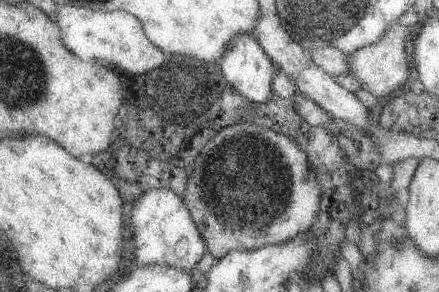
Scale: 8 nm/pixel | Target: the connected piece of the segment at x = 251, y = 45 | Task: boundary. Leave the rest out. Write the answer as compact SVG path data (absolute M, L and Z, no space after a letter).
M252 34L236 37L236 40L229 44L229 49L223 54L217 65L222 71L222 79L226 79L228 86L248 102L260 104L269 101L273 97L271 82L278 71L276 71L275 65L260 48Z

